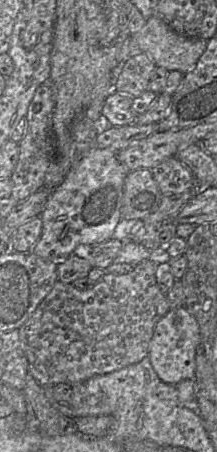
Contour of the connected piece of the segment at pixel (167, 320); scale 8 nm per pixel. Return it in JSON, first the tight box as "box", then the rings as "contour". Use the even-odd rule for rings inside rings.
{"box":[148,308,201,385],"contour":[[[185,308],[170,309],[156,324],[150,341],[148,357],[161,381],[177,385],[183,380],[194,379],[196,349],[201,339],[200,327],[195,317]]]}

